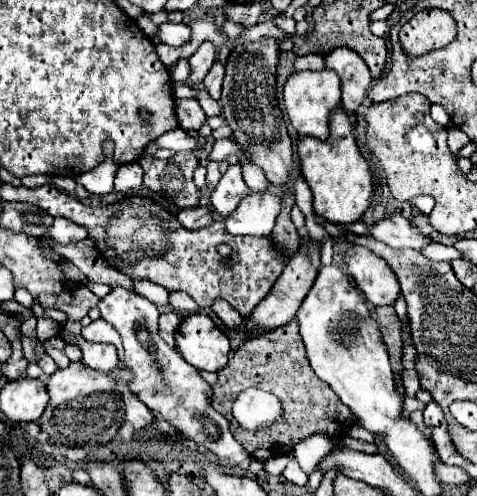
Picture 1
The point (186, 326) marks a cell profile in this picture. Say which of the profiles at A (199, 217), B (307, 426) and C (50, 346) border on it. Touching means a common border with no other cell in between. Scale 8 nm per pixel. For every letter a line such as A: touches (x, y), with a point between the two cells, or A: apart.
A: apart
B: touches (226, 363)
C: apart

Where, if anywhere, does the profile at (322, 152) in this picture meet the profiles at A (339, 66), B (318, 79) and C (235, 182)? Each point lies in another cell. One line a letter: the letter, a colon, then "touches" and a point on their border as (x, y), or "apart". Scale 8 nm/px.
A: touches (345, 110)
B: touches (328, 128)
C: apart

